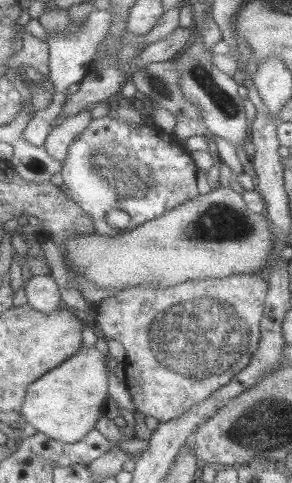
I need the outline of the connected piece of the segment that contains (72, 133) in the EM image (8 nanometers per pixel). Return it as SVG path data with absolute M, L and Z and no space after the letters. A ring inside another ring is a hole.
M91 108L82 111L78 116L68 118L64 124L58 126L49 136L46 148L52 156L60 162L68 160L71 146L76 142L75 138L83 135L94 122Z

